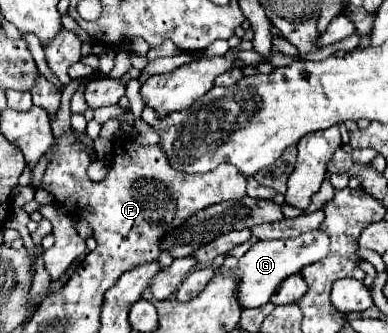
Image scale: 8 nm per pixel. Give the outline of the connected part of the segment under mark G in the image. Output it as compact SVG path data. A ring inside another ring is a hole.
M319 230L301 234L297 238L289 238L289 240L261 240L257 244L253 244L239 259L234 270L239 279L237 298L241 308L243 310L259 308L259 306L267 304L271 294L277 290L277 286L287 276L297 274L297 272L301 272L303 266L325 258L327 252L329 252L329 238L323 236L323 232L319 232Z

